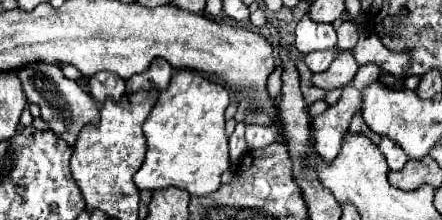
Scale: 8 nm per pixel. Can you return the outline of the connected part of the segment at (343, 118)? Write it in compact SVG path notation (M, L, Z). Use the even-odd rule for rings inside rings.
M364 65L360 67L358 75L350 85L342 89L342 99L328 107L322 115L312 119L312 137L314 149L322 161L332 161L340 153L340 145L344 143L344 133L348 133L352 115L362 109L360 105L360 91L374 83L380 75L378 65Z

